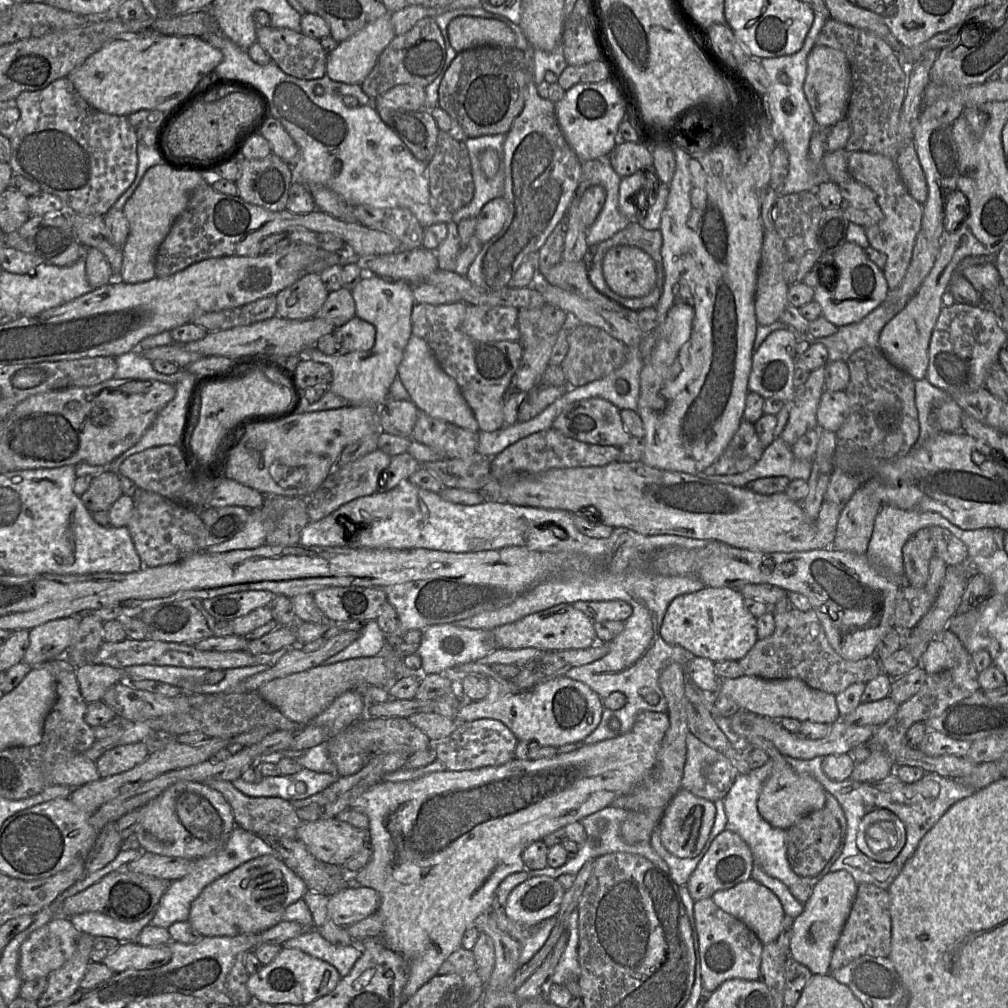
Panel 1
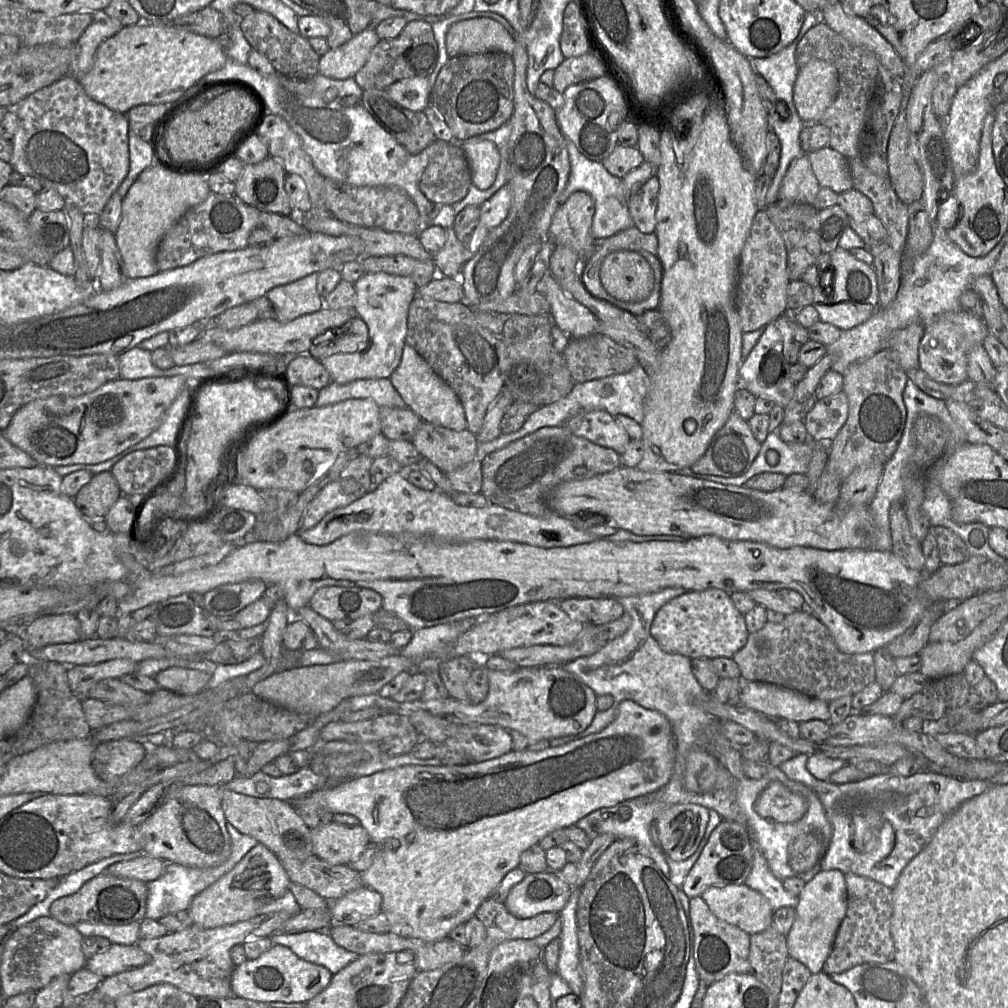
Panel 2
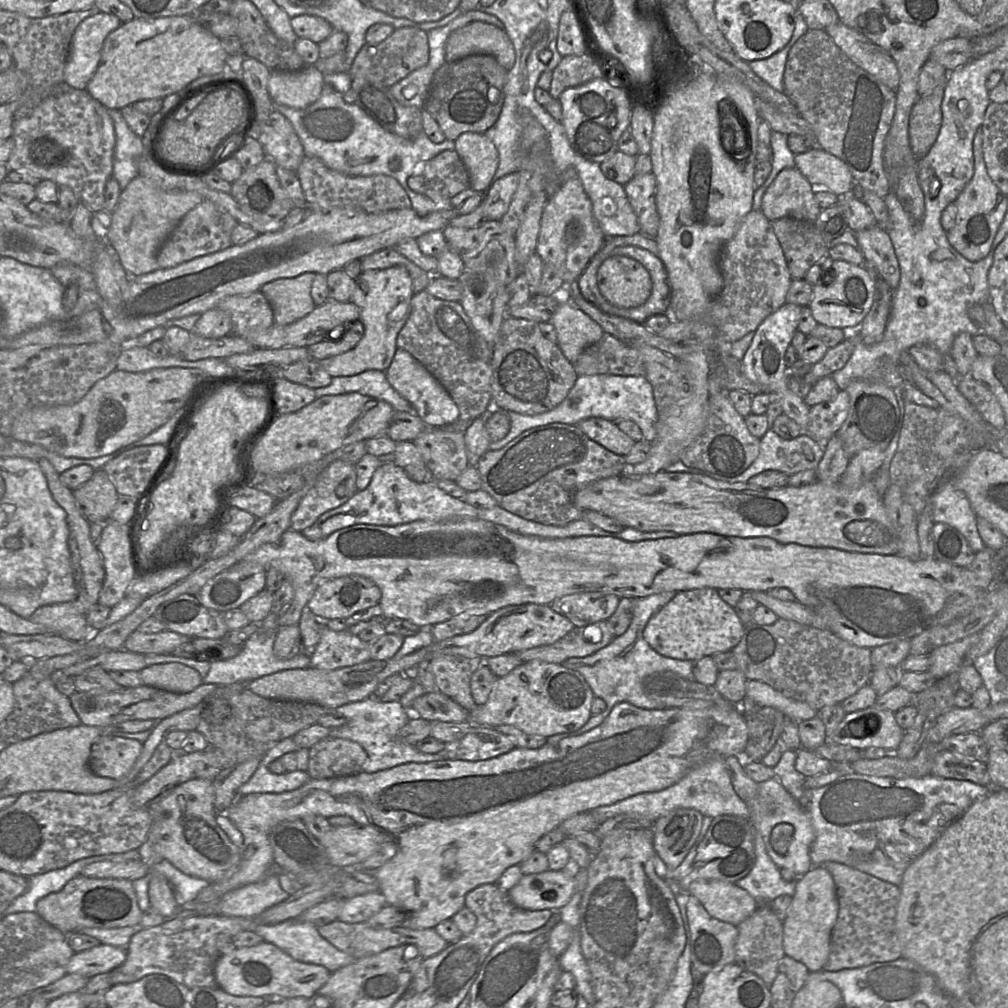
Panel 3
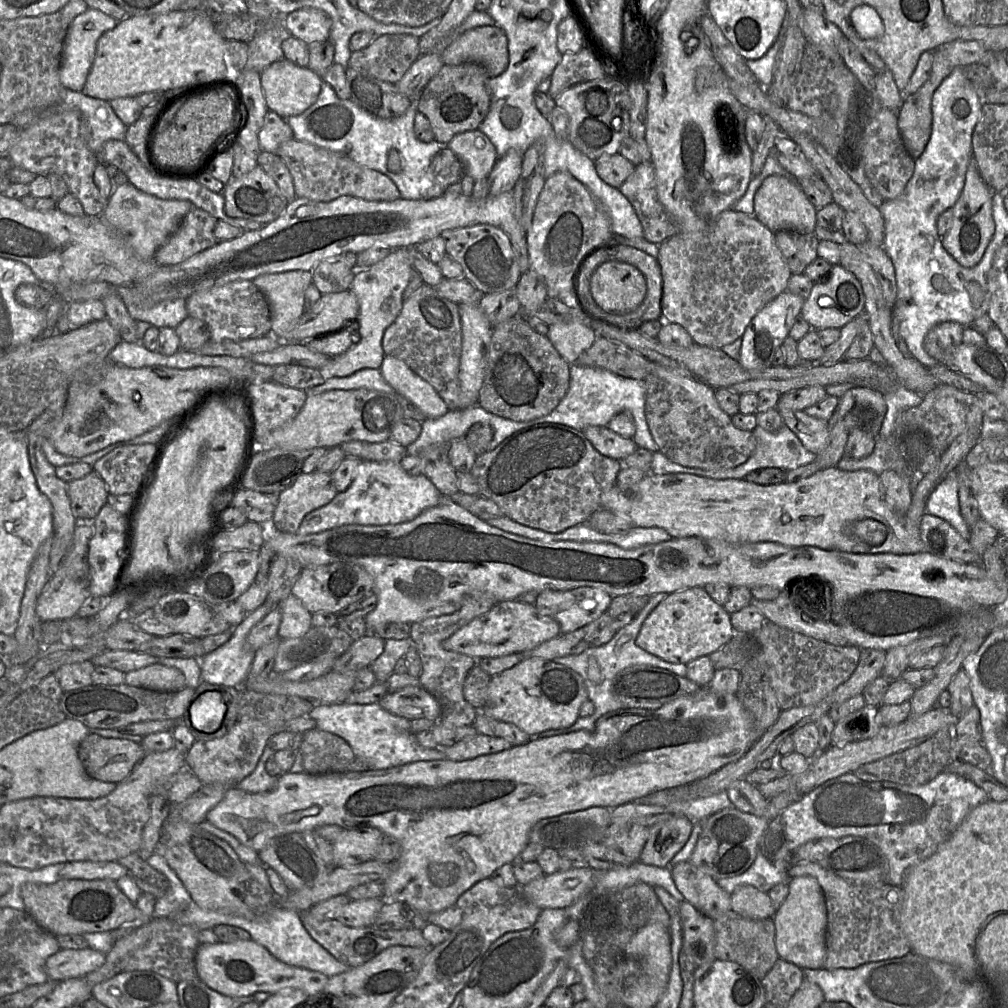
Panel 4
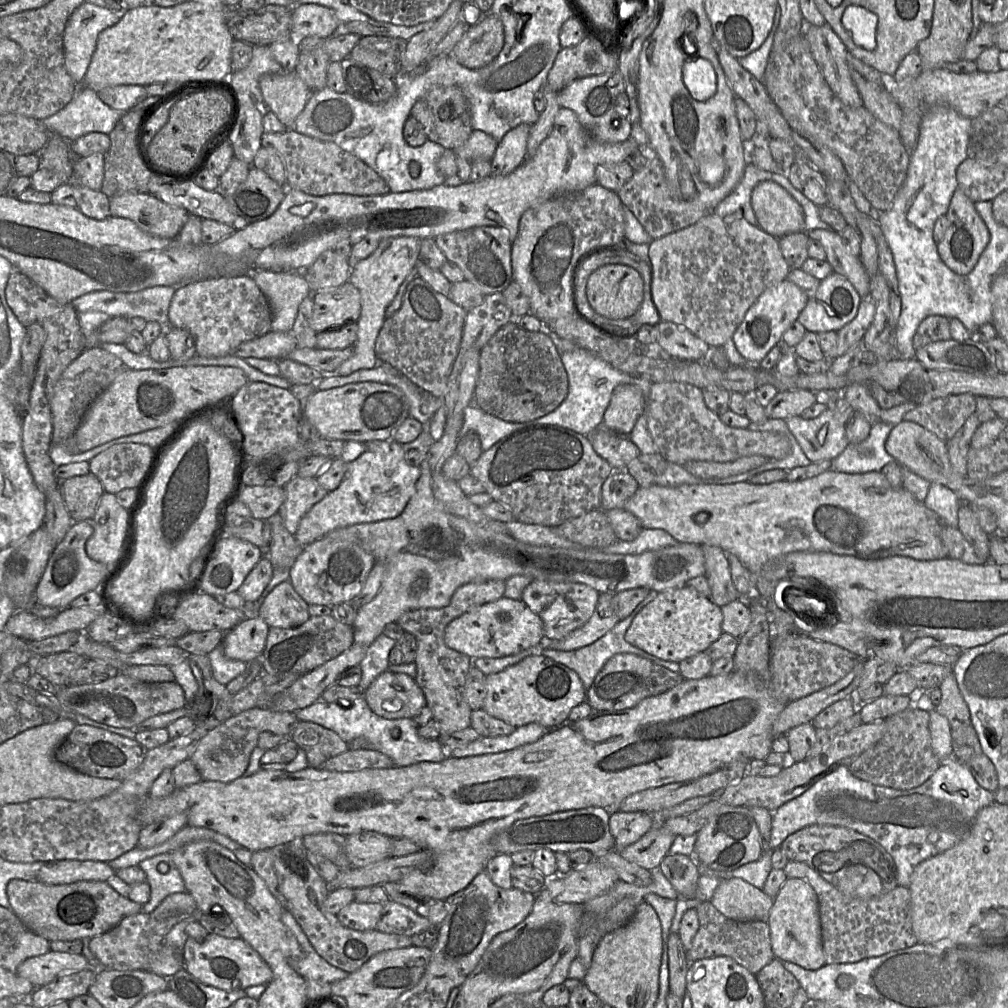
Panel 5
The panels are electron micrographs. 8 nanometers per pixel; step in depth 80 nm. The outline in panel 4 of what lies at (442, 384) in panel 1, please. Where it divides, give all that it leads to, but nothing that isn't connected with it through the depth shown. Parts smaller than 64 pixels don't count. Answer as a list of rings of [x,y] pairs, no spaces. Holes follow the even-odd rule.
[[[385,356],[380,371],[385,380],[400,395],[414,403],[425,418],[439,418],[450,411],[433,386],[413,372],[402,360]]]

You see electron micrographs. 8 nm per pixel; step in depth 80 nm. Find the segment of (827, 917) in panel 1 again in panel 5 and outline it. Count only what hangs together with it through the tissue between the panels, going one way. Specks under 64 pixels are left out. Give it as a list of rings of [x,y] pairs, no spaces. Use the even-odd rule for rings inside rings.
[[[787,878],[778,894],[768,917],[771,945],[775,958],[816,970],[826,964],[823,949],[818,898],[813,887],[800,878]]]

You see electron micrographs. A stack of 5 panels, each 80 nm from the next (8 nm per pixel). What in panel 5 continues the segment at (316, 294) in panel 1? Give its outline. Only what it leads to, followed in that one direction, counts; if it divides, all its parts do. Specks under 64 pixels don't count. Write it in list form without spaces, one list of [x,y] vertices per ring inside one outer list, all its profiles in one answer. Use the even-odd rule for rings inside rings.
[[[255,270],[251,275],[271,307],[271,330],[292,332],[301,302],[311,293],[304,272]]]

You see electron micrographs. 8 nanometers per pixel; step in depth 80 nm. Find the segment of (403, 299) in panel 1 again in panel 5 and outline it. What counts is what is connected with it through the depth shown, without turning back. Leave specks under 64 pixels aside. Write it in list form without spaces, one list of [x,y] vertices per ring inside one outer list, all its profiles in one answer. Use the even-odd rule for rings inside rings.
[[[412,236],[382,239],[370,256],[352,267],[349,281],[361,294],[361,314],[357,321],[358,336],[353,345],[353,355],[344,361],[333,374],[347,376],[360,369],[378,366],[379,360],[375,353],[375,342],[386,319],[385,311],[393,301],[400,285],[415,268],[419,259],[420,243],[421,239]]]

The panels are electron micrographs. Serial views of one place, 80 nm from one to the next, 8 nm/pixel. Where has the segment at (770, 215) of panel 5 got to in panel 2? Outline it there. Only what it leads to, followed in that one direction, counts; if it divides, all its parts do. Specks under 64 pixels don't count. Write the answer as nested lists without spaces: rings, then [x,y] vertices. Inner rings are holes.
[[[802,153],[791,162],[778,191],[778,201],[805,202],[814,204],[820,185],[811,169],[808,155]]]

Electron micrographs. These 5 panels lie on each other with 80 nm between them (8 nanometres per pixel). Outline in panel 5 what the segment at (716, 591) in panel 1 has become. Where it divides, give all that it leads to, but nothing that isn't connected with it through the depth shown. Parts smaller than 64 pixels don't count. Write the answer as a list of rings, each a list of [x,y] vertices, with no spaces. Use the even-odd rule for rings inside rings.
[[[684,585],[659,592],[654,600],[636,614],[625,633],[625,639],[631,645],[657,658],[679,663],[700,652],[705,652],[723,633],[722,621],[723,613],[720,606],[716,605],[711,598],[706,597],[694,587]]]

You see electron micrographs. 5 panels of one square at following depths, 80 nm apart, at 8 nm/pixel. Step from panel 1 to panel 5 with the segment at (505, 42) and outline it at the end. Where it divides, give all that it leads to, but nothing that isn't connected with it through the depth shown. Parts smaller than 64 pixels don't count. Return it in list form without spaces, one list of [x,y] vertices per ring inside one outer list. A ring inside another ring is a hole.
[[[482,14],[481,20],[469,27],[454,46],[451,56],[468,69],[478,69],[492,62],[501,52],[505,41],[501,20]]]

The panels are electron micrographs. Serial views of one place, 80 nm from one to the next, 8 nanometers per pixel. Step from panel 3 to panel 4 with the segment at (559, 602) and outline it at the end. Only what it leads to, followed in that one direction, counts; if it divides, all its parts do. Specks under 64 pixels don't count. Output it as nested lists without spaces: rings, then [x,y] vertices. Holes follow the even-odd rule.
[[[578,587],[567,591],[542,590],[534,596],[533,605],[557,621],[561,633],[569,633],[600,617],[611,602],[612,596],[599,588]]]

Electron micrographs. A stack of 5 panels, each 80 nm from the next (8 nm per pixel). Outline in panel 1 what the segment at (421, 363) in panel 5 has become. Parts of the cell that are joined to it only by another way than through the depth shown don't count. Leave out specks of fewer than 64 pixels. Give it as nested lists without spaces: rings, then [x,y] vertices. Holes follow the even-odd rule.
[[[464,302],[442,305],[415,303],[411,313],[412,335],[428,344],[440,367],[457,382],[477,420],[479,431],[492,432],[506,426],[502,409],[503,396],[520,365],[524,349],[517,341],[478,341],[465,334],[462,323],[467,313],[467,306]]]

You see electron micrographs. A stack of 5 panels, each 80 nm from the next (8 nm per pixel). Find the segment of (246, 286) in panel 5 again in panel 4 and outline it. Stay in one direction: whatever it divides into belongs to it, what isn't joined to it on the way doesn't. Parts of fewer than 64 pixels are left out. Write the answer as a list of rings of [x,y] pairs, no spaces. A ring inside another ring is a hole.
[[[238,280],[194,292],[186,299],[188,317],[206,323],[210,340],[246,340],[271,334],[271,309],[264,294],[251,280]]]

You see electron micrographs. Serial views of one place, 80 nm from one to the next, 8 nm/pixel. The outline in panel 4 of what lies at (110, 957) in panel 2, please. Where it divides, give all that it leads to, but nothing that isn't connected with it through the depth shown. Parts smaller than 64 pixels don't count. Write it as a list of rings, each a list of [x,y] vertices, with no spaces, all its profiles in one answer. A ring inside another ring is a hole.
[[[92,948],[61,949],[45,963],[48,980],[61,981],[84,977],[104,964],[107,953]]]

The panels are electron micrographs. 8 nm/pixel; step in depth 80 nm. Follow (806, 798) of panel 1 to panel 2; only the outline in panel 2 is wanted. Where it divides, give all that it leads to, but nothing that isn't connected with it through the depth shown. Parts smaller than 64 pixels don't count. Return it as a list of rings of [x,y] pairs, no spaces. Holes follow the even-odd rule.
[[[779,780],[772,781],[763,790],[756,803],[756,811],[761,817],[784,824],[800,820],[807,808],[807,801]]]

